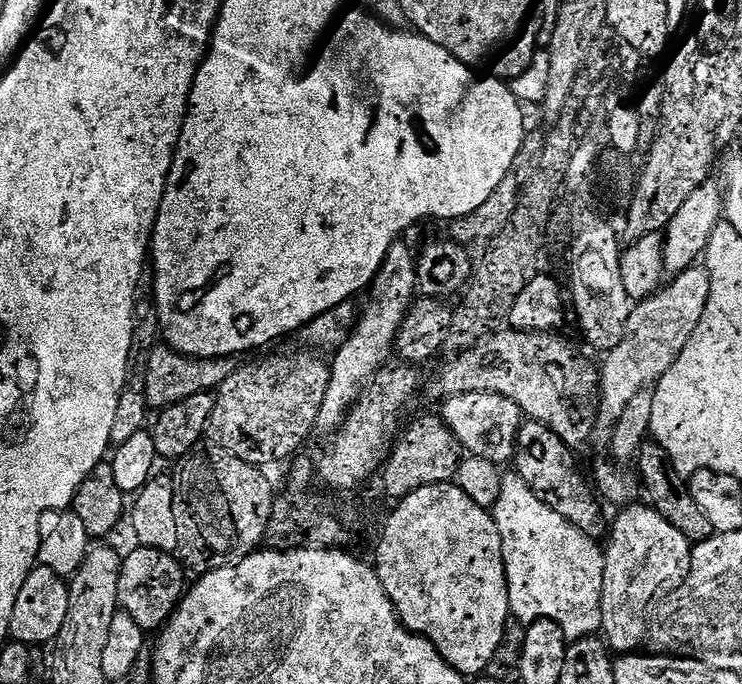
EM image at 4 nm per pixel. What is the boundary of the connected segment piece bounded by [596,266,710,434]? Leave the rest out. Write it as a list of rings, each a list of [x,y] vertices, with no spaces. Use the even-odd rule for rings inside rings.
[[[690,267],[677,273],[670,286],[665,285],[656,295],[633,307],[622,342],[605,355],[604,366],[600,368],[598,384],[602,400],[596,424],[604,434],[611,433],[633,398],[653,387],[686,348],[709,304],[709,278],[705,267]]]

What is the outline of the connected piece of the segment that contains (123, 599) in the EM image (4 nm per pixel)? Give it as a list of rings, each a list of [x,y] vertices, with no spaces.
[[[141,546],[134,548],[129,556],[123,557],[120,565],[118,608],[119,611],[130,614],[130,618],[134,618],[134,622],[138,622],[138,626],[142,626],[145,633],[152,634],[152,631],[155,633],[163,629],[176,611],[176,606],[186,591],[186,572],[181,561],[171,552]]]

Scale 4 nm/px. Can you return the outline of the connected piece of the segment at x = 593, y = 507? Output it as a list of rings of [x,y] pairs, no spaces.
[[[528,420],[521,423],[516,439],[514,472],[522,478],[522,482],[526,482],[526,486],[530,486],[530,490],[534,490],[534,494],[538,494],[538,498],[542,498],[542,502],[546,502],[546,506],[550,506],[550,510],[562,514],[566,522],[578,526],[578,530],[582,530],[582,534],[586,534],[591,540],[599,541],[600,535],[603,537],[606,532],[604,512],[600,509],[602,500],[594,491],[589,477],[587,480],[580,473],[576,455],[562,438],[558,438],[558,434],[554,434],[554,430],[536,420]]]

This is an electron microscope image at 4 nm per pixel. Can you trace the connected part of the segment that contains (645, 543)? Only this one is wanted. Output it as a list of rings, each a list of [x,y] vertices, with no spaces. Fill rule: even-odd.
[[[648,504],[627,505],[621,512],[613,526],[611,523],[608,544],[605,547],[603,570],[602,624],[605,641],[609,649],[616,654],[626,655],[635,653],[647,641],[650,627],[650,613],[654,601],[665,592],[670,593],[686,582],[692,573],[692,543],[681,534],[657,510]]]

